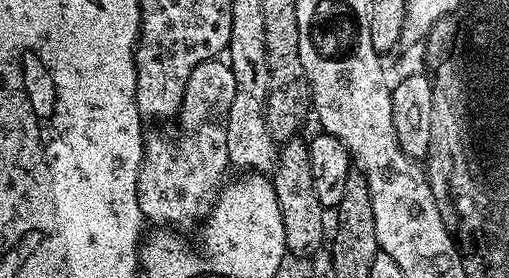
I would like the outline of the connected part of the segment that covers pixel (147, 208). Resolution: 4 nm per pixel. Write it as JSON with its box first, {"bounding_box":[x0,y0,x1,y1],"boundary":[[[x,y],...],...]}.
{"bounding_box":[138,59,234,230],"boundary":[[[223,59],[207,60],[190,74],[190,82],[186,82],[186,94],[182,98],[180,114],[176,128],[176,141],[167,140],[158,133],[149,131],[144,137],[144,157],[138,174],[138,206],[142,210],[145,221],[156,226],[175,226],[185,230],[192,223],[203,221],[212,210],[216,198],[225,183],[224,171],[229,171],[228,151],[226,150],[226,118],[230,110],[230,102],[234,102],[234,74],[231,67]]]}

